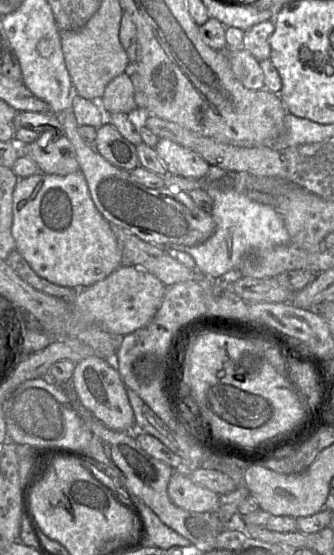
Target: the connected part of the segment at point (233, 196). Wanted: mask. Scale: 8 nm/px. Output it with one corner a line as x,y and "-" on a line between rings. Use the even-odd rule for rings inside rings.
206,186
203,190
213,201
210,214
215,223
214,233
205,242
196,246
169,243
159,247
164,251
170,248
189,254
195,261
197,270
205,278
226,278
226,273
238,270
242,257
252,249
272,248
291,242
283,220
273,206
253,201
232,188

